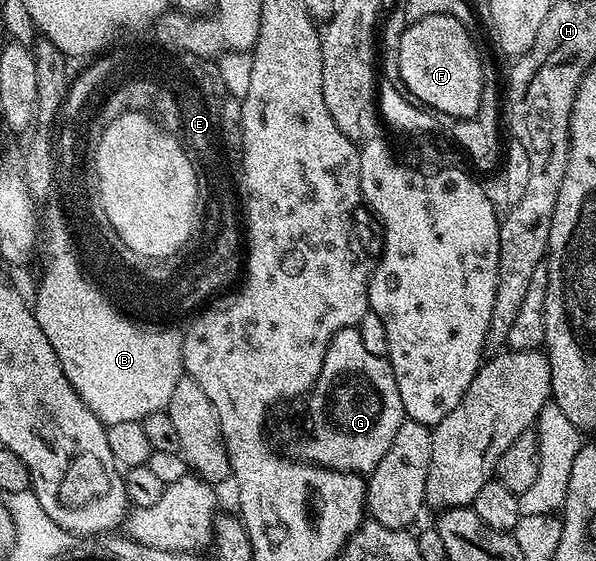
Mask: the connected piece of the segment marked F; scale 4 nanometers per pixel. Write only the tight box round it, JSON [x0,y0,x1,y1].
[399,16,482,120]

